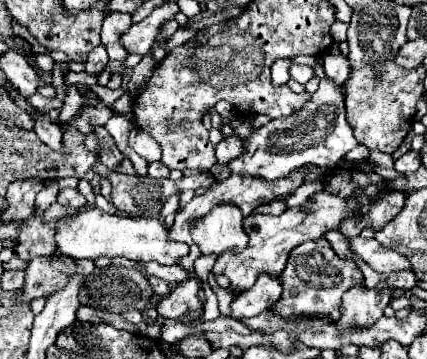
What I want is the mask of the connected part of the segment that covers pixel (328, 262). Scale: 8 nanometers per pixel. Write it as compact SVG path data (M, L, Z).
M312 240L300 244L300 248L292 250L292 256L288 258L288 264L284 272L280 274L282 284L282 298L278 304L272 306L270 312L276 312L278 316L284 316L284 320L292 320L292 316L328 316L334 322L340 320L342 312L342 296L348 292L348 288L362 284L362 272L356 268L354 262L342 260L334 254L330 244L326 240Z

